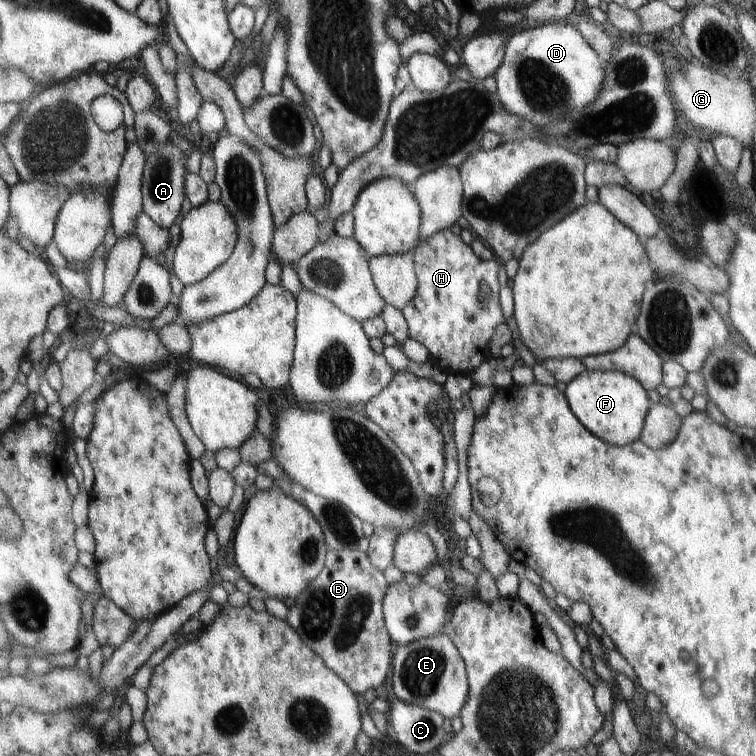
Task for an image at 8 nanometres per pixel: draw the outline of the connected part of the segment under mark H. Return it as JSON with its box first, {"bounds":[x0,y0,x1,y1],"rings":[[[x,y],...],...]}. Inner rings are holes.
{"bounds":[402,229,505,375],"rings":[[[445,229],[426,239],[421,239],[415,248],[414,261],[418,274],[418,293],[402,310],[410,328],[410,336],[425,344],[431,351],[431,362],[439,369],[448,373],[468,375],[477,370],[485,361],[491,358],[489,342],[493,338],[495,326],[505,322],[497,300],[497,270],[499,266],[490,260],[479,258],[469,244],[463,242],[460,235],[453,230]],[[481,284],[490,288],[490,298],[483,306],[481,300]]]}

